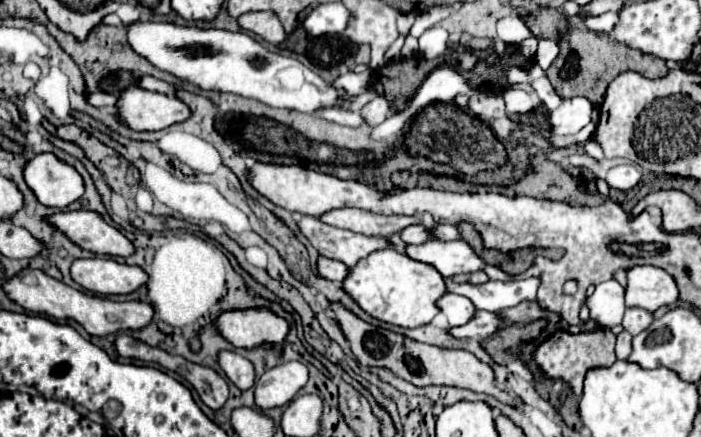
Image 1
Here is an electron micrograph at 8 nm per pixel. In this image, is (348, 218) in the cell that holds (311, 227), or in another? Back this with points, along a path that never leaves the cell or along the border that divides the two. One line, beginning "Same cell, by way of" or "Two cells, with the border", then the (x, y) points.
Two cells, with the border (319, 219), (321, 220), (321, 222), (324, 222), (329, 226), (335, 226), (335, 228), (351, 230), (351, 232), (364, 234), (365, 236), (388, 237)

